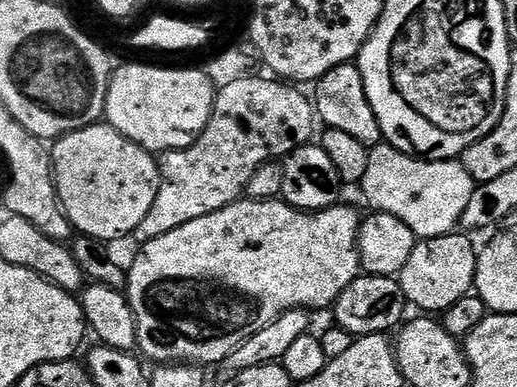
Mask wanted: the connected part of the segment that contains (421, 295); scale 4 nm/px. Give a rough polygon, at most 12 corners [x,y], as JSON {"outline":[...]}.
{"outline":[[457,230],[418,239],[406,301],[440,314],[474,291],[479,248]]}

